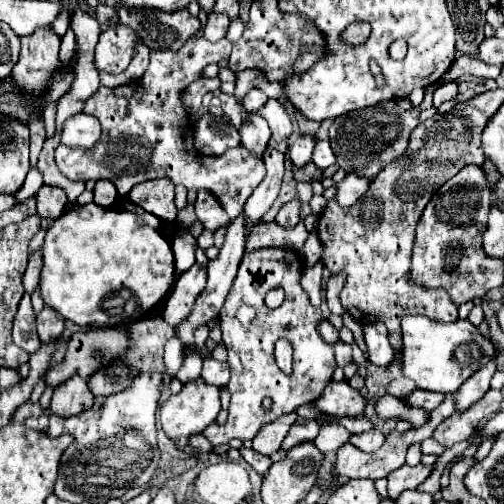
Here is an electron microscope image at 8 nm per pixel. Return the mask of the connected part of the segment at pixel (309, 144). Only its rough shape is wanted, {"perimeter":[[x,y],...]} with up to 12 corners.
{"perimeter":[[309,135],[299,137],[289,147],[293,167],[311,161],[315,141]]}

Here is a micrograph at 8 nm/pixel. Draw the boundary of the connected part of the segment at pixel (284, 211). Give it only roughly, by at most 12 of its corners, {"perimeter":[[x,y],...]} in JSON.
{"perimeter":[[299,197],[285,203],[277,213],[281,227],[299,223]]}

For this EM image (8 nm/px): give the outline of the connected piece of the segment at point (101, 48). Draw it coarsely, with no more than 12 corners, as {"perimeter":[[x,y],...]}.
{"perimeter":[[109,25],[95,47],[95,65],[123,73],[141,43],[127,25]]}

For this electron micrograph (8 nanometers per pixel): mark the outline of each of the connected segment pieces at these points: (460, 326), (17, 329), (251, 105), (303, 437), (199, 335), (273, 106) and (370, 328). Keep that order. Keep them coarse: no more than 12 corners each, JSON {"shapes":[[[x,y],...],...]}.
{"shapes":[[[467,319],[401,321],[403,375],[455,393],[497,359]],[[29,293],[19,303],[13,341],[27,353],[41,345]],[[263,91],[243,97],[243,107],[257,111],[265,105],[267,97]],[[297,419],[283,441],[283,449],[311,443],[321,423]],[[201,327],[195,331],[195,345],[205,357],[211,351],[205,347],[209,329]],[[277,99],[257,113],[267,119],[275,141],[291,135],[291,119]],[[381,323],[363,327],[369,361],[389,367],[395,351]]]}

